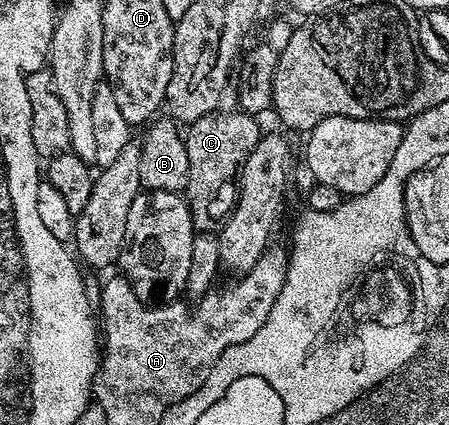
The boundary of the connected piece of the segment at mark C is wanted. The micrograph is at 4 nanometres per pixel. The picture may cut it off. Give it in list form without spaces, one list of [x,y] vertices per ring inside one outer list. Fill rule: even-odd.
[[[216,111],[186,126],[185,140],[189,151],[189,183],[185,190],[187,205],[196,230],[215,233],[235,207],[237,178],[245,159],[257,147],[261,128],[254,116],[242,111]]]

